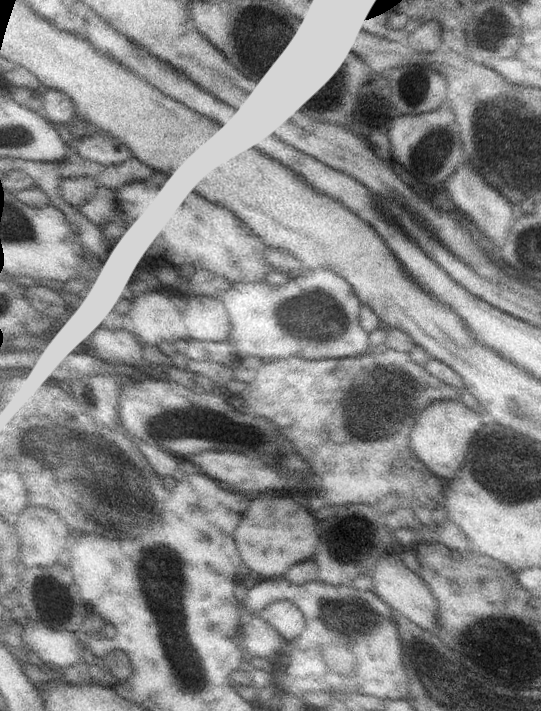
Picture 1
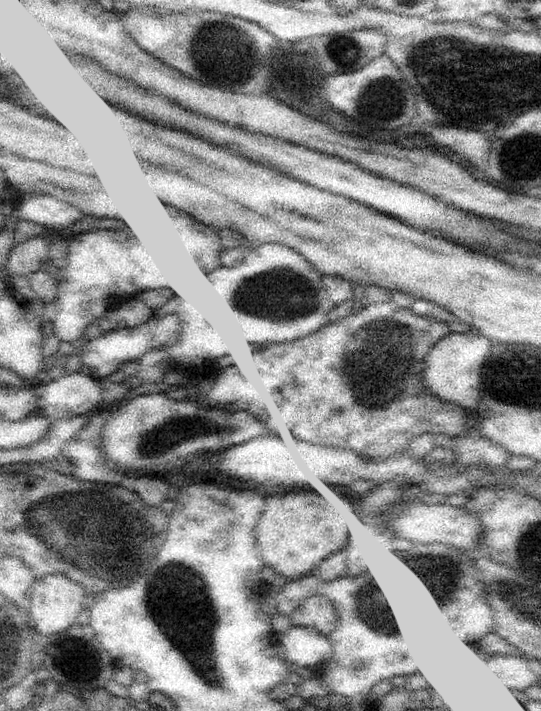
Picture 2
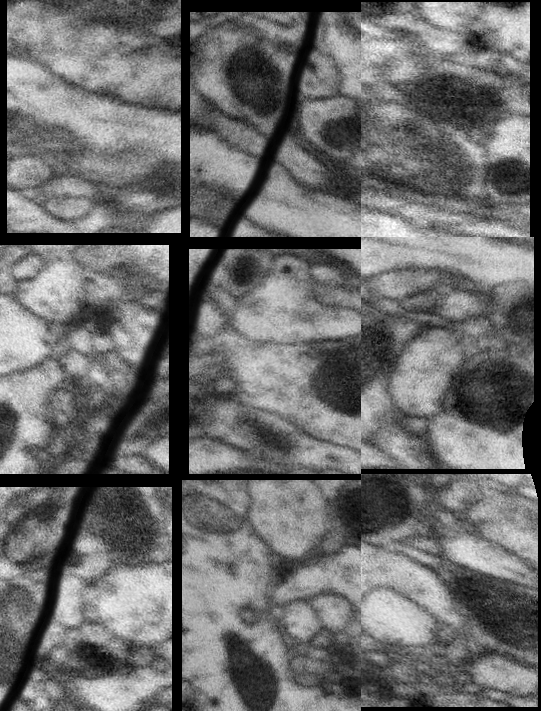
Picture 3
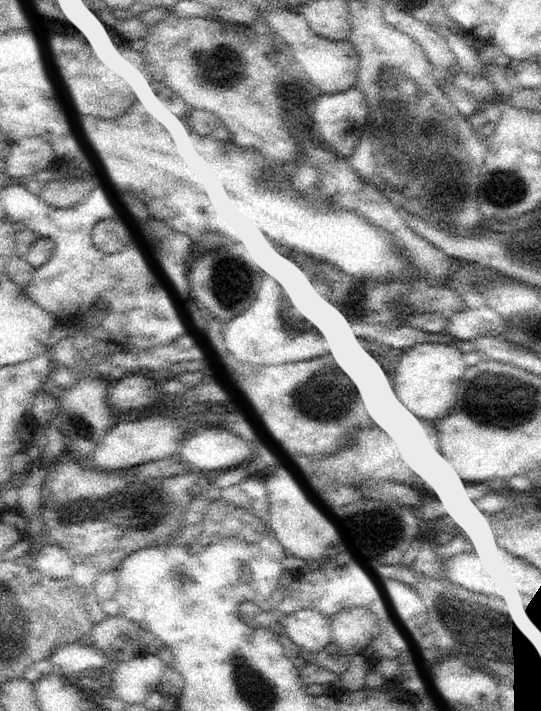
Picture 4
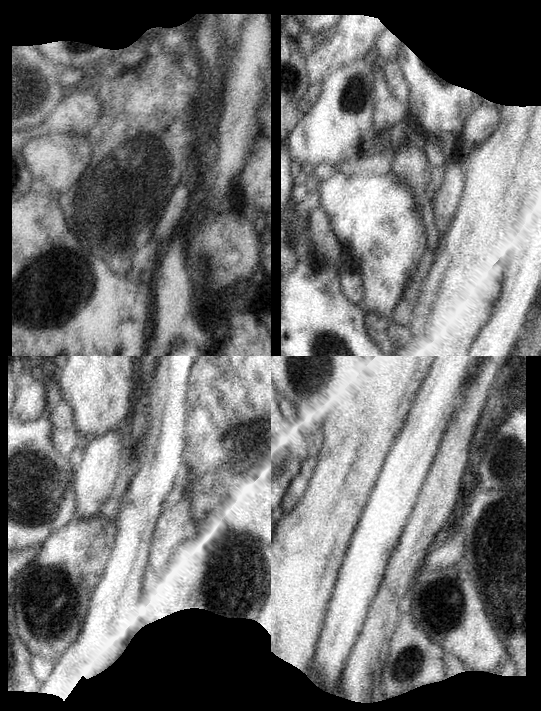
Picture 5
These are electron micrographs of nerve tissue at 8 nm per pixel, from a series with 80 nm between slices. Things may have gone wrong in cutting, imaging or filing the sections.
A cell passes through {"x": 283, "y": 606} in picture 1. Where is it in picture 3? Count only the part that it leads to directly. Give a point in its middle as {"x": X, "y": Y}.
{"x": 334, "y": 612}

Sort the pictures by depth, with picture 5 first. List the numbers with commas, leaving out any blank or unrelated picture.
5, 2, 1, 3, 4

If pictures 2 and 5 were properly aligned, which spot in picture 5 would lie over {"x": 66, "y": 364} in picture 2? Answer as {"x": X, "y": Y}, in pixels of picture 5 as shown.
{"x": 296, "y": 182}

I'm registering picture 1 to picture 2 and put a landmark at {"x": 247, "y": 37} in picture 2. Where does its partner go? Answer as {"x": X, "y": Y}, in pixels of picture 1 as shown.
{"x": 286, "y": 31}

